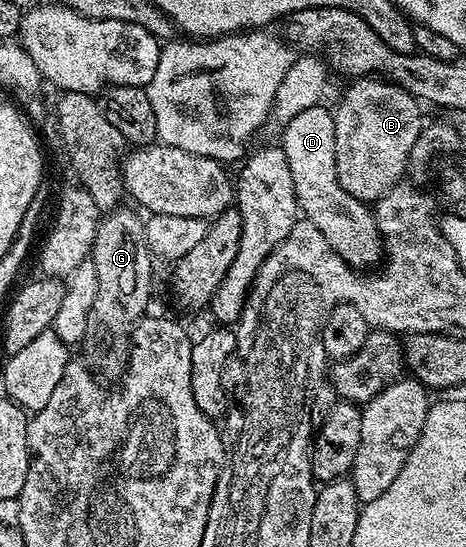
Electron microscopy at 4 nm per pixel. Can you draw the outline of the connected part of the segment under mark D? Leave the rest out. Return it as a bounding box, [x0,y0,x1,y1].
[279,104,383,268]

